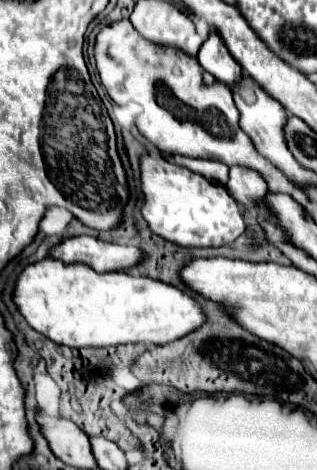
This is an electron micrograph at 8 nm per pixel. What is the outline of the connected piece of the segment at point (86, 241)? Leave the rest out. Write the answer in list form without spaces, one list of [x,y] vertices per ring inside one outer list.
[[[82,235],[50,247],[48,257],[64,263],[84,263],[94,271],[118,271],[142,261],[142,251],[132,245],[104,245],[94,237]]]

